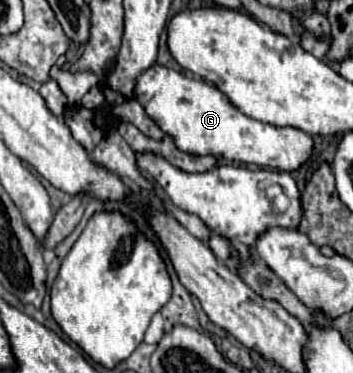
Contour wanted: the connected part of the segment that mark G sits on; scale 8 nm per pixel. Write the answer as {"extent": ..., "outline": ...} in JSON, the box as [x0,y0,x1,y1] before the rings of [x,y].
{"extent":[134,63,312,171],"outline":[[[158,63],[136,79],[134,99],[142,103],[148,117],[174,139],[176,147],[190,155],[214,155],[236,163],[254,163],[280,171],[296,171],[312,153],[312,139],[304,131],[260,123],[240,113],[210,83]]]}

